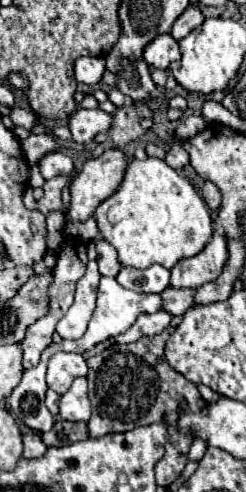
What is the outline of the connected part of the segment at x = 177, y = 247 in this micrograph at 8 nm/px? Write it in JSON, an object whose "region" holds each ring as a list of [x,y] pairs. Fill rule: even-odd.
{"region":[[[133,158],[119,190],[101,202],[93,216],[103,240],[117,250],[119,262],[133,268],[161,264],[171,270],[179,260],[199,254],[213,236],[207,204],[191,182],[161,158]]]}

